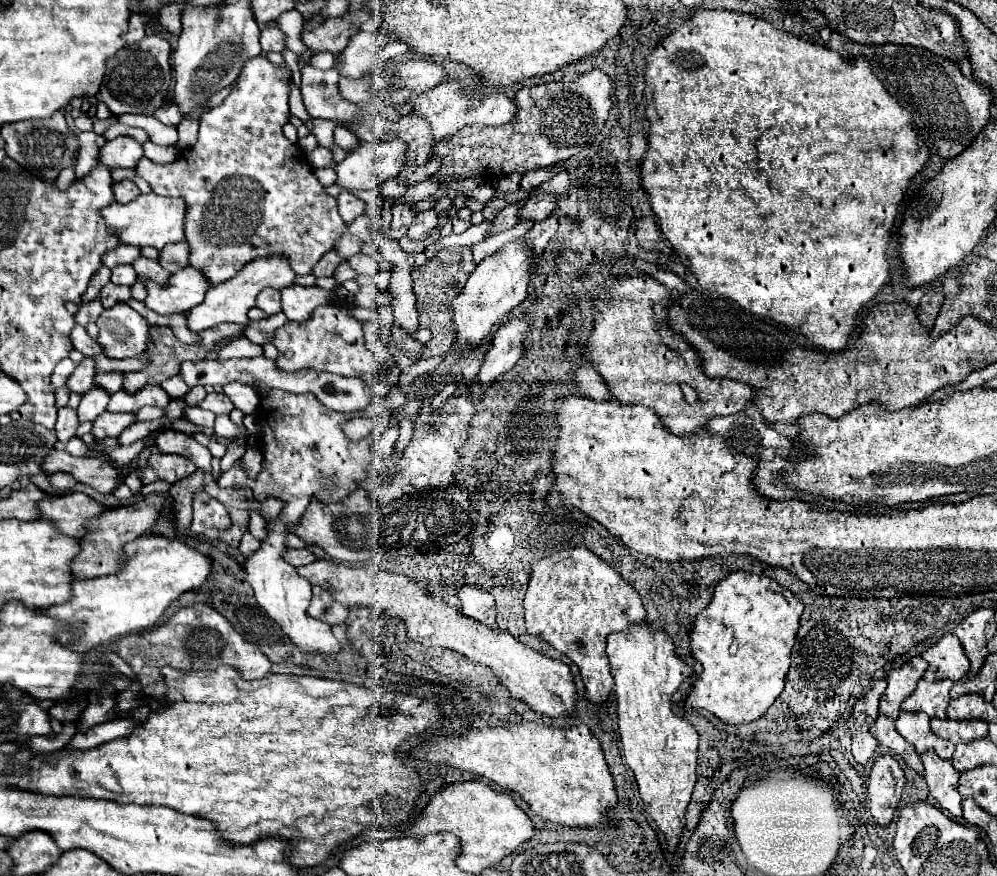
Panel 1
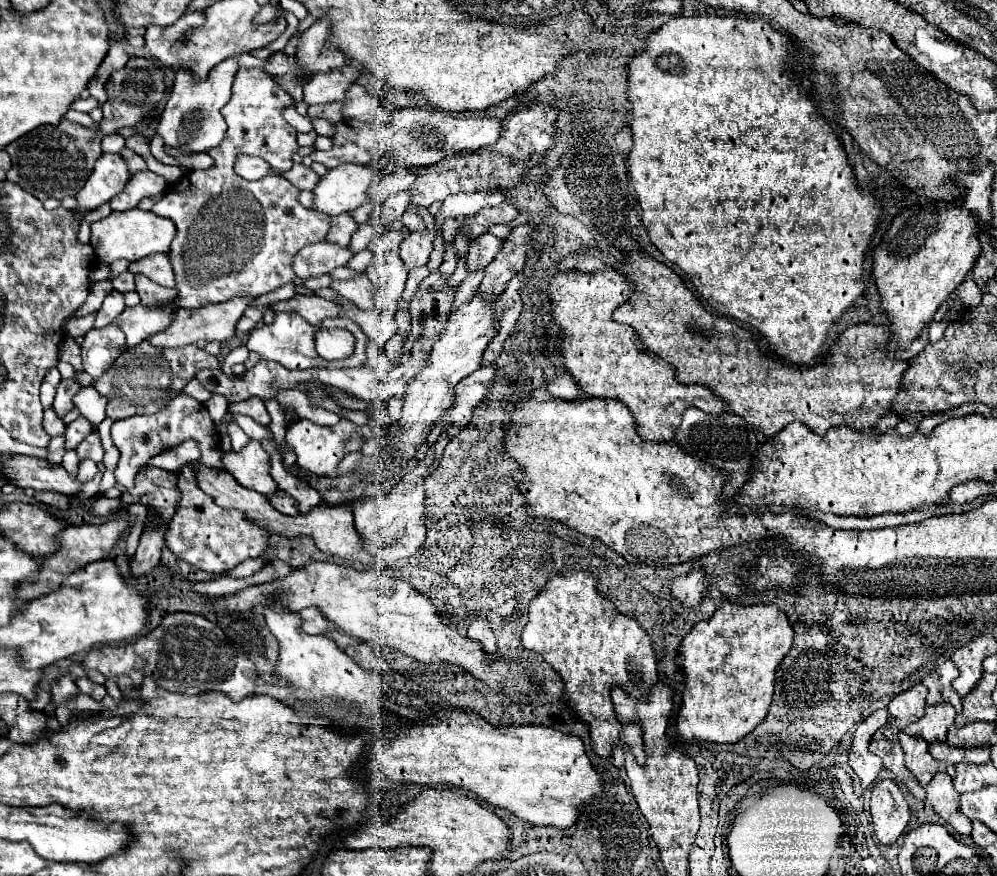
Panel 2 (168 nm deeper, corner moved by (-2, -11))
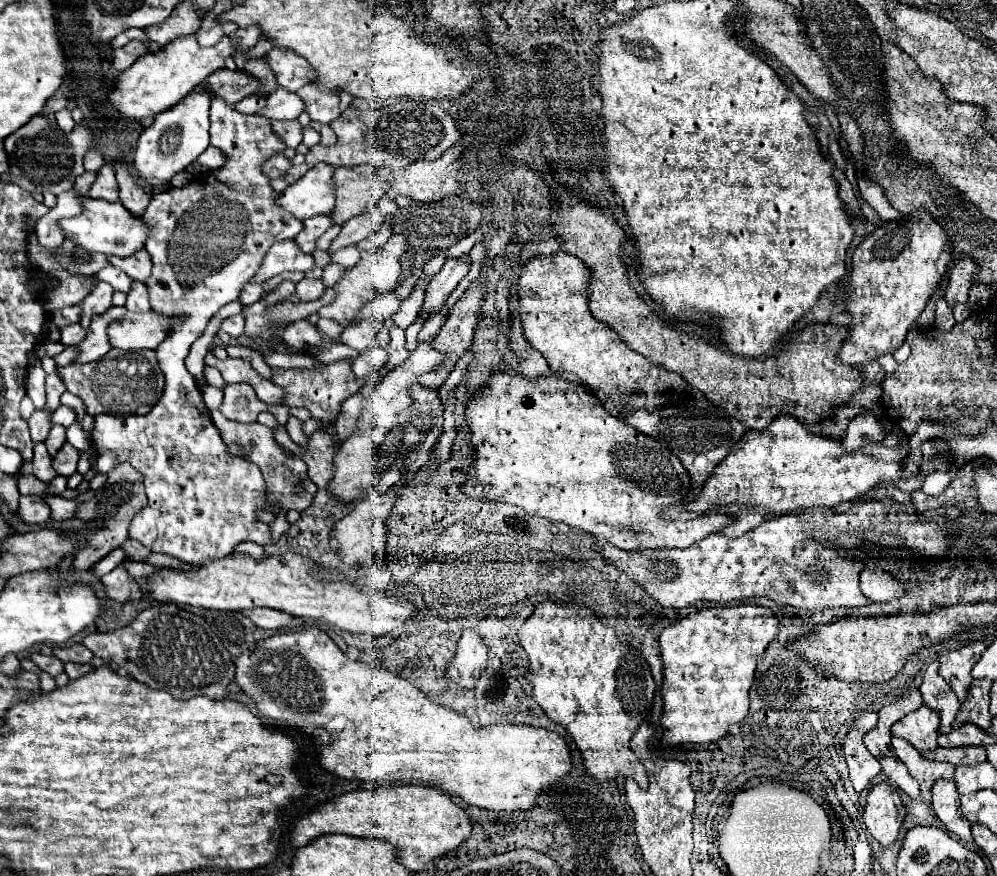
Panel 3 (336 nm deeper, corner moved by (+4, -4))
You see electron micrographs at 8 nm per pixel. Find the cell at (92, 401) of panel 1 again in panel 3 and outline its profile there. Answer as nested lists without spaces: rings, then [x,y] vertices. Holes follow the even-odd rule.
[[[53,426],[53,428],[51,428],[51,432],[49,432],[47,440],[45,440],[47,450],[49,450],[49,454],[51,454],[51,456],[55,456],[55,454],[57,454],[57,450],[67,442],[65,432],[67,432],[67,428],[65,428],[65,426]]]

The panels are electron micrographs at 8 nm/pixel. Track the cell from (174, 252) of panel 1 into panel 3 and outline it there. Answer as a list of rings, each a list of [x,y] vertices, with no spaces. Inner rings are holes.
[[[139,250],[137,254],[127,256],[127,258],[109,256],[109,262],[115,268],[123,270],[133,280],[147,280],[149,274],[151,274],[151,270],[153,270],[153,262],[149,260],[149,252],[145,252],[145,250]]]

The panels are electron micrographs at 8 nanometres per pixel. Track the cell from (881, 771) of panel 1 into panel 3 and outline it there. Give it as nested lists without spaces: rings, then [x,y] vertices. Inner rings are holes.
[[[887,782],[875,784],[869,790],[863,818],[875,840],[883,846],[891,846],[897,840],[901,822],[905,818],[905,806],[897,788],[889,786]]]

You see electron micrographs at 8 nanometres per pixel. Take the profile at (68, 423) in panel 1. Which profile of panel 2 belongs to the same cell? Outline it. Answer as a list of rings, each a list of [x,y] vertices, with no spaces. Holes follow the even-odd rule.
[[[63,435],[61,437],[53,437],[49,441],[49,447],[47,447],[47,463],[51,465],[61,465],[61,459],[63,459],[63,453],[65,453],[65,447],[63,447]]]

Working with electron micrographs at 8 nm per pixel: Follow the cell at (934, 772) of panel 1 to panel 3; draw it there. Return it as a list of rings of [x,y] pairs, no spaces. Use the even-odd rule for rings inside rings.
[[[937,780],[937,784],[933,784],[931,794],[933,810],[937,818],[945,824],[945,828],[957,834],[961,840],[971,840],[971,824],[959,810],[959,792],[955,784],[949,780]]]

